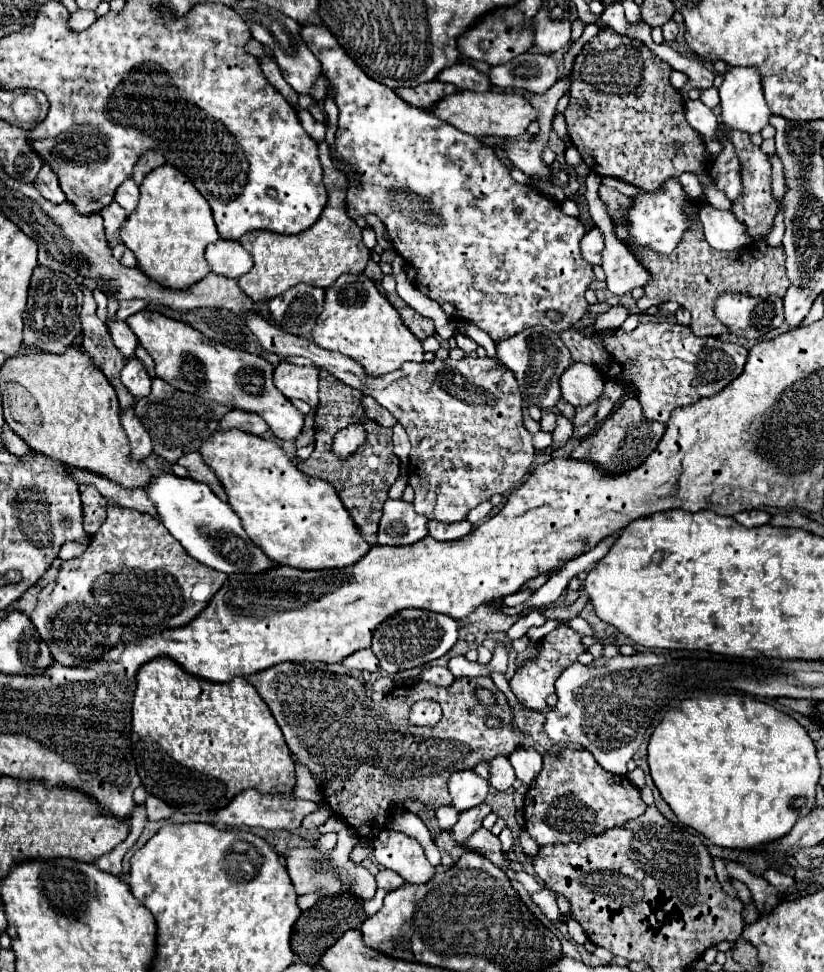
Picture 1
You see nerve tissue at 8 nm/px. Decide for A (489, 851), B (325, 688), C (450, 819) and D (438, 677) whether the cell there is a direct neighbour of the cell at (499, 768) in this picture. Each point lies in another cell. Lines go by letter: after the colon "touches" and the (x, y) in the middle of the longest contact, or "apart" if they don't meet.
A: apart
B: touches (497, 756)
C: apart
D: apart

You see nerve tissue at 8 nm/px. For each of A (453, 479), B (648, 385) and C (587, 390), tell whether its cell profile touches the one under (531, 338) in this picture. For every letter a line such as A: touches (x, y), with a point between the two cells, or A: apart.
A: touches (516, 382)
B: touches (567, 347)
C: touches (559, 380)

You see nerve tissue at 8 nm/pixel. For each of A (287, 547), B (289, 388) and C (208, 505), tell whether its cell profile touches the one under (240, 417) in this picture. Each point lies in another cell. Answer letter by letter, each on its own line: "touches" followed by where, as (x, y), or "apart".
A: touches (242, 430)
B: apart
C: apart

